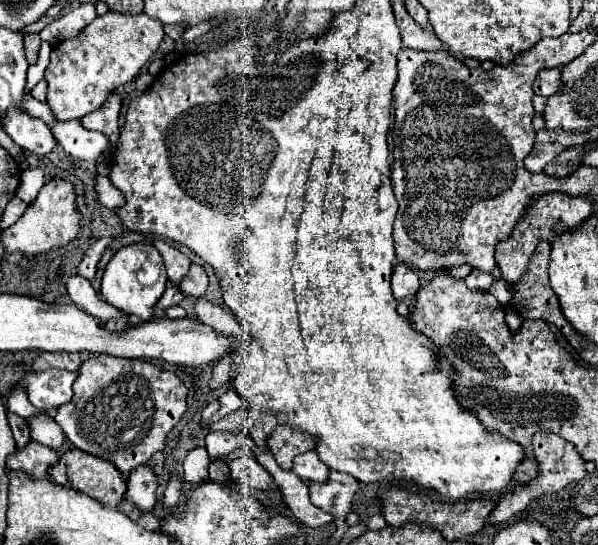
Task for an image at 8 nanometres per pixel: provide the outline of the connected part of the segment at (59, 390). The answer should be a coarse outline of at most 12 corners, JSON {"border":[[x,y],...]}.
{"border":[[24,371],[20,383],[38,409],[58,409],[72,397],[78,373]]}

